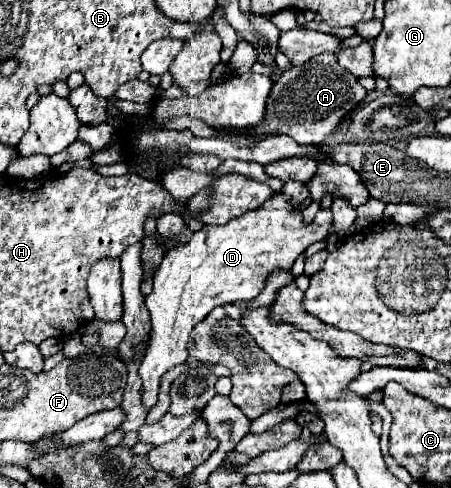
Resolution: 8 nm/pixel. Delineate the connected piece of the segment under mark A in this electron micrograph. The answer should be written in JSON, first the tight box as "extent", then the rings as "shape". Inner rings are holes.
{"extent":[254,54,366,144],"shape":[[[320,54],[314,56],[312,60],[306,60],[302,66],[292,66],[282,74],[282,78],[272,86],[272,92],[268,96],[268,124],[264,128],[256,128],[254,134],[288,134],[300,144],[318,144],[328,140],[330,132],[340,124],[344,114],[352,110],[356,104],[362,102],[366,90],[358,84],[356,76],[350,72],[344,72],[336,64],[336,54]]]}

